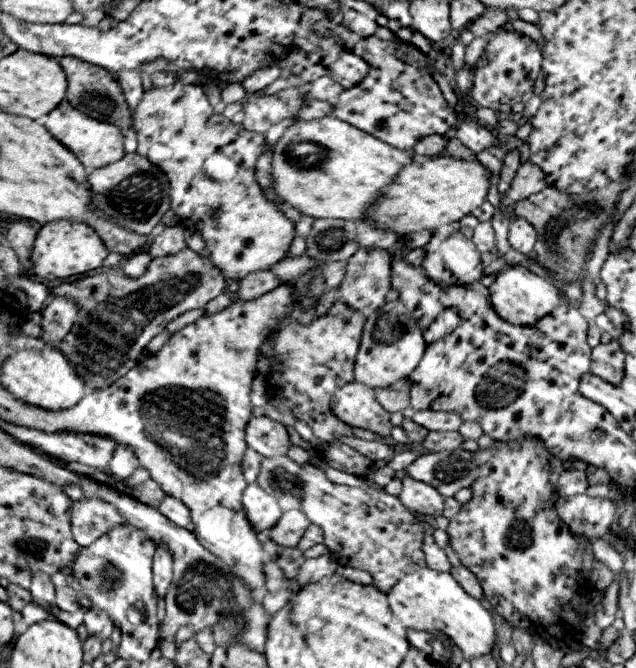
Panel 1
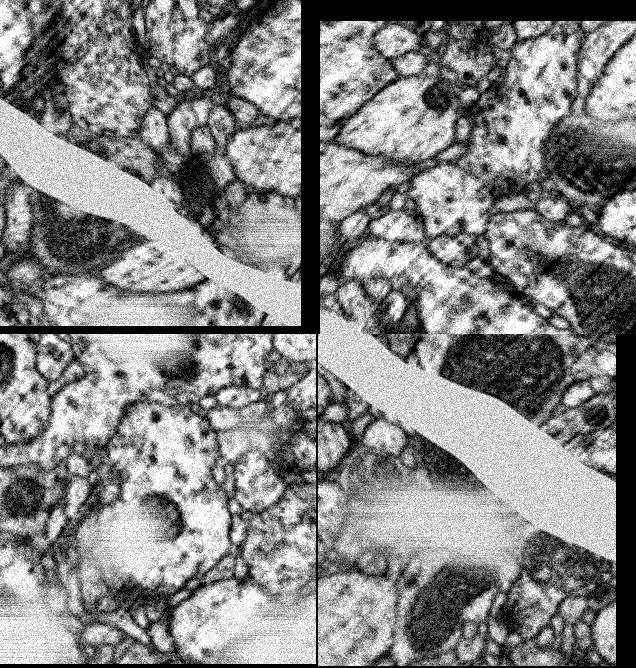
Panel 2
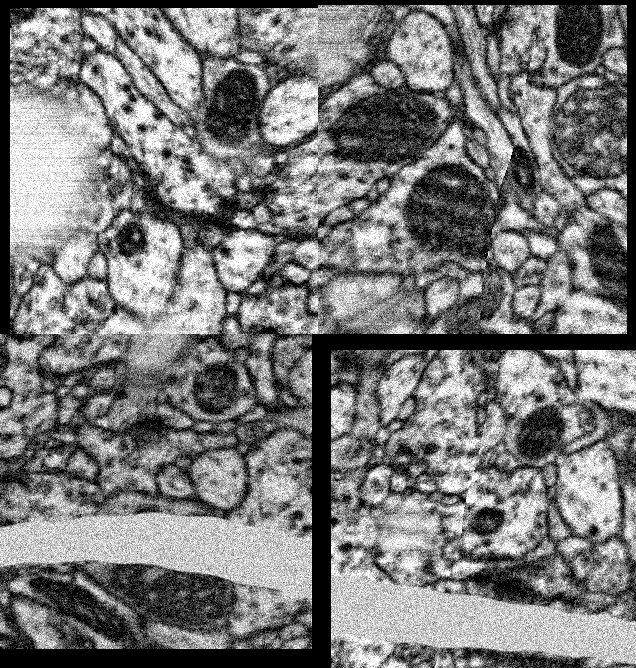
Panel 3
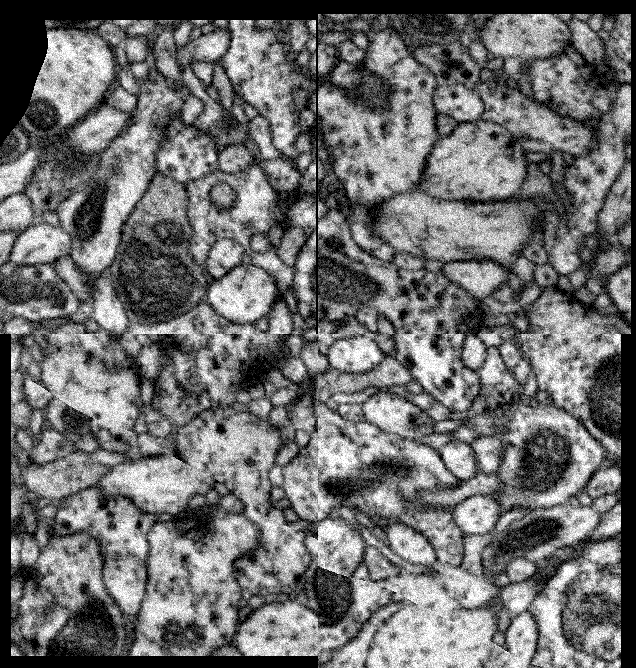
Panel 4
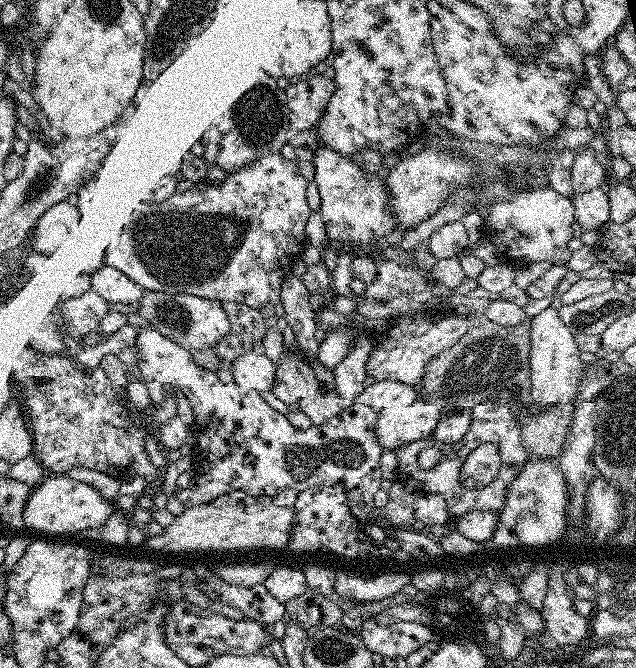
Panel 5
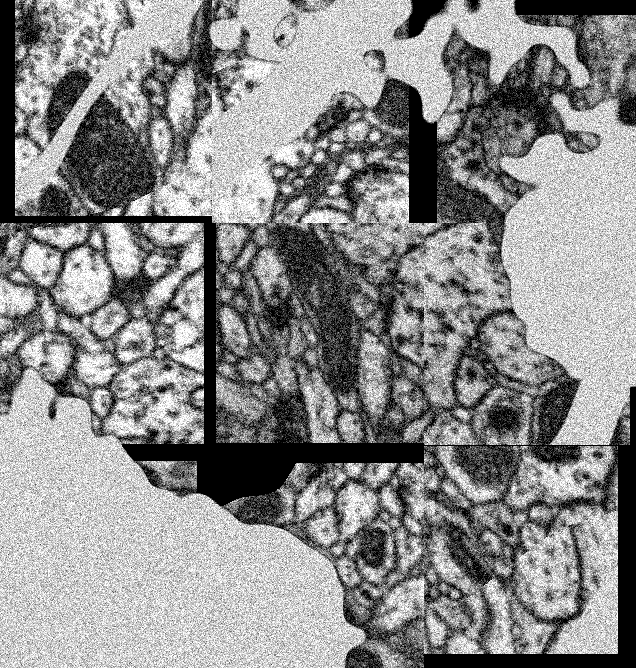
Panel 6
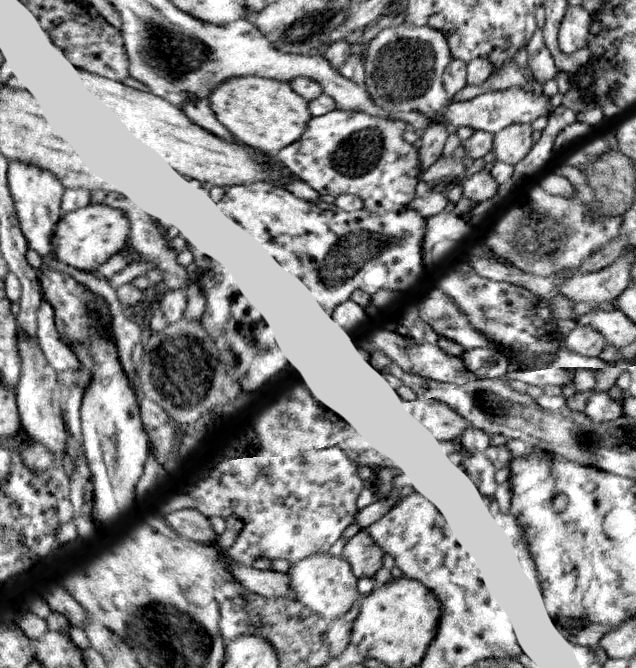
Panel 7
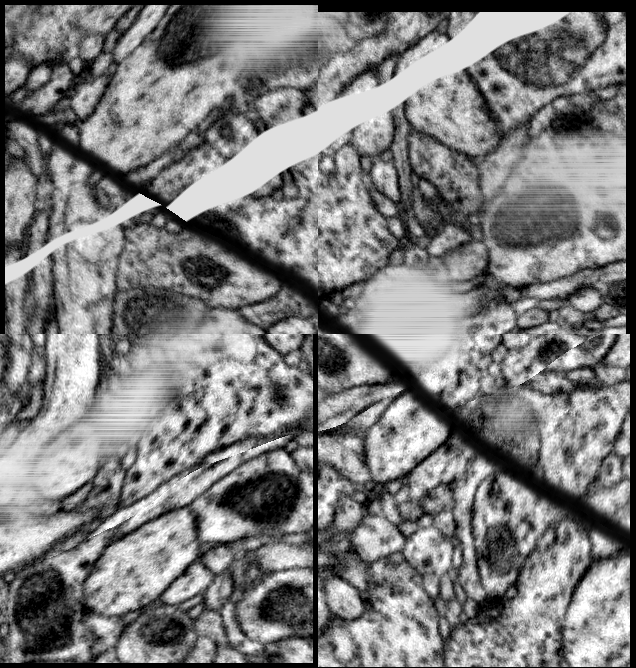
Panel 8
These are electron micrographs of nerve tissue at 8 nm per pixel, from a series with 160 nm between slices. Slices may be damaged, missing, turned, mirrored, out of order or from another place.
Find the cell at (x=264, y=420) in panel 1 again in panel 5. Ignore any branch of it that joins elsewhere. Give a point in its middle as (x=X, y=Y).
(x=111, y=285)

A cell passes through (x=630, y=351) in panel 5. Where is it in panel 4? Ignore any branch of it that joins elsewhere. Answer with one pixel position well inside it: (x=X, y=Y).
(x=15, y=214)

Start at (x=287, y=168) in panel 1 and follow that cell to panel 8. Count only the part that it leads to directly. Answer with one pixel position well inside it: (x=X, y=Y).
(x=138, y=566)

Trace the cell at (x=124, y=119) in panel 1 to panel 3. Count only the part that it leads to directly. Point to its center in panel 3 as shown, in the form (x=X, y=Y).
(x=148, y=84)

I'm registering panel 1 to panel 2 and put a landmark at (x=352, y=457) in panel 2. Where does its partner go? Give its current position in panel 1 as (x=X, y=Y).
(x=299, y=465)

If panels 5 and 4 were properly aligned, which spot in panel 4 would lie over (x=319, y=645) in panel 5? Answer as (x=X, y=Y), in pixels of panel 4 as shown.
(x=454, y=41)

